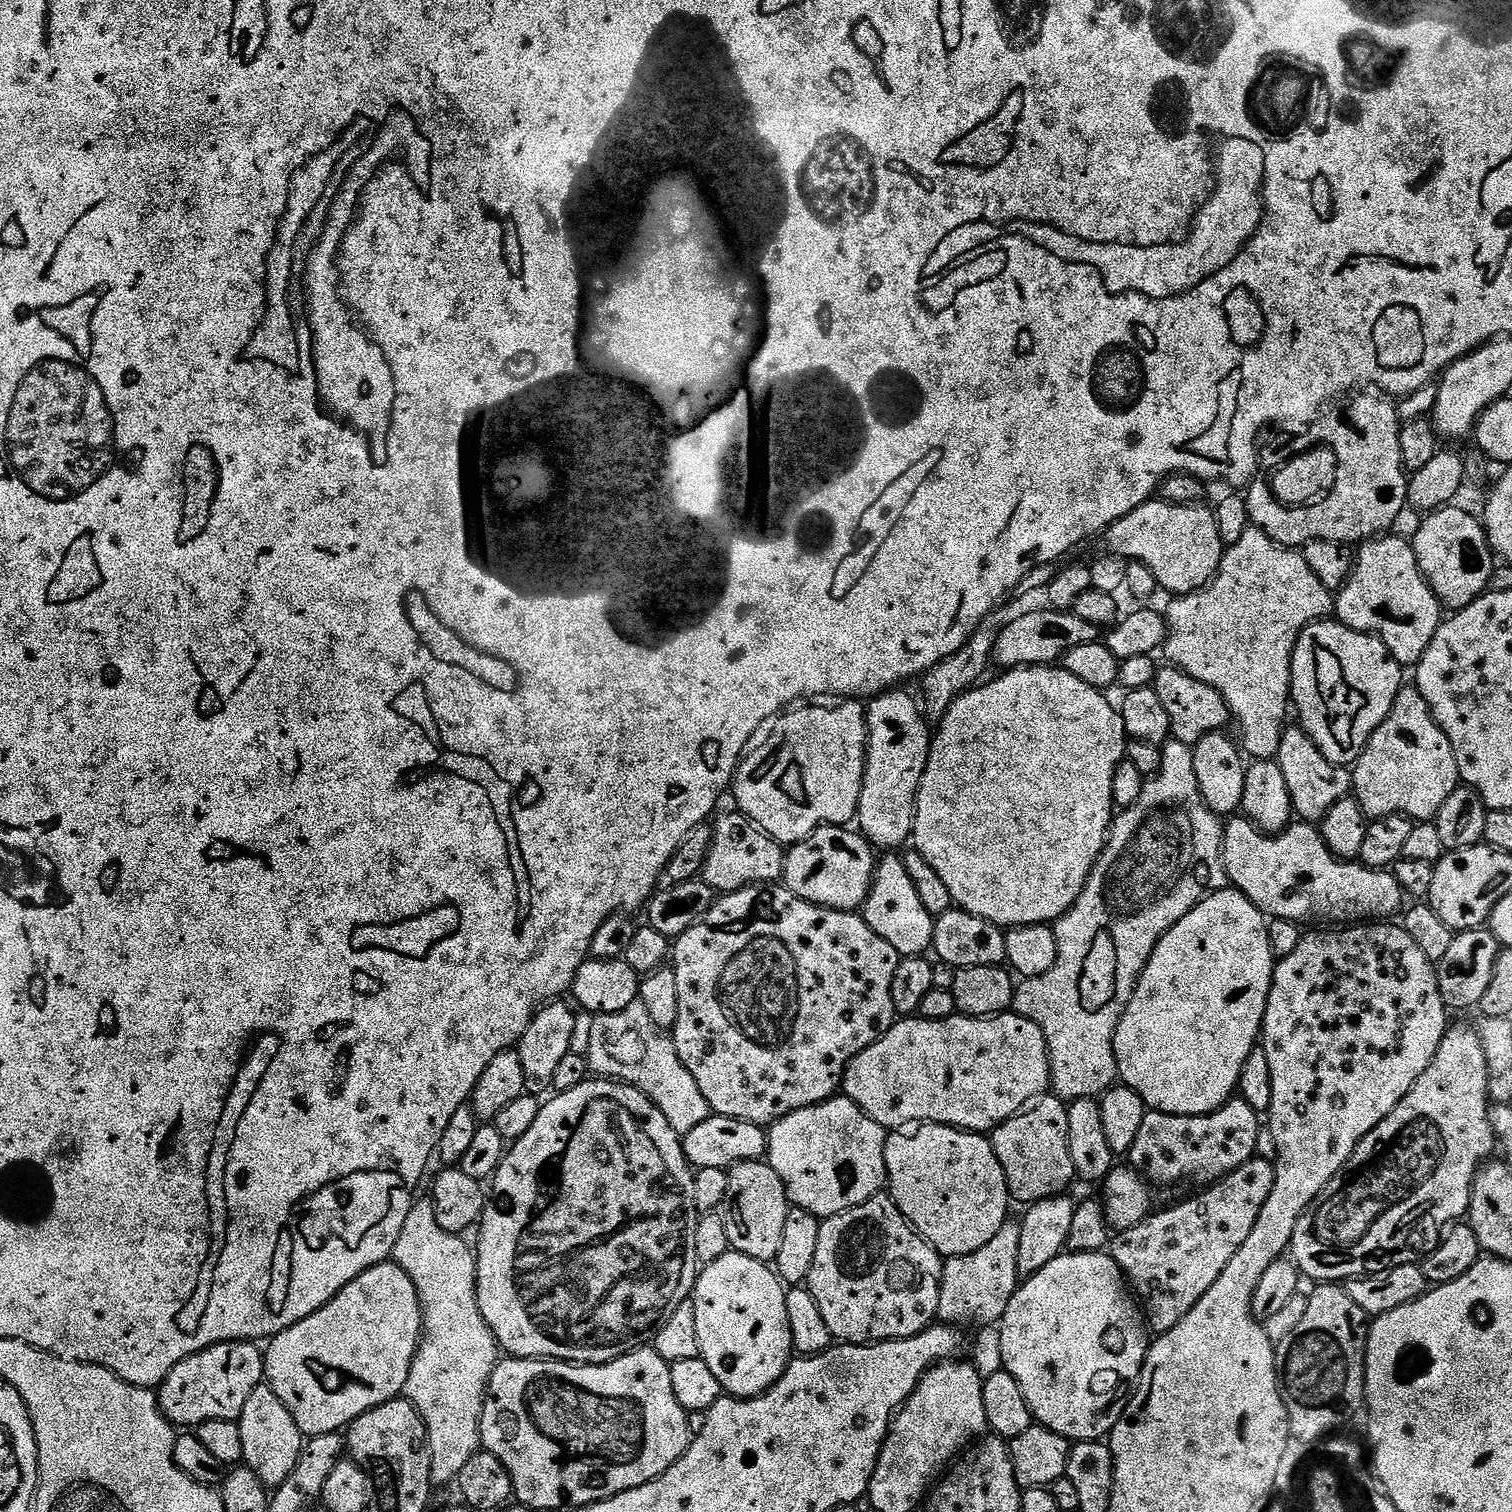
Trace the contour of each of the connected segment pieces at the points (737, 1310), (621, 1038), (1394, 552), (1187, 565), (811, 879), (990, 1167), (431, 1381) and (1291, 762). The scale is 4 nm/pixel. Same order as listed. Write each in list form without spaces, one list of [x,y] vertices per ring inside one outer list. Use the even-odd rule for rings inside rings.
[[[725,1258],[705,1264],[696,1277],[690,1299],[694,1306],[694,1323],[698,1326],[700,1359],[710,1366],[727,1395],[763,1396],[767,1388],[773,1388],[778,1378],[782,1378],[794,1359],[790,1318],[786,1318],[784,1307],[778,1306],[782,1281],[771,1271],[764,1272],[763,1260],[751,1261],[750,1266],[740,1258],[733,1264],[730,1261]]]
[[[639,998],[626,1006],[626,1010],[618,1010],[614,1014],[599,1014],[588,1028],[588,1071],[593,1077],[615,1080],[638,1089],[662,1114],[666,1114],[666,1122],[683,1138],[694,1126],[706,1122],[710,1109],[706,1098],[702,1098],[702,1090],[698,1090],[698,1082],[694,1082],[694,1074],[682,1066],[682,1058],[678,1058],[678,1050],[674,1046],[671,1035],[665,1034],[654,1026],[646,1006],[642,1006]]]
[[[1392,535],[1373,538],[1359,549],[1348,581],[1335,597],[1334,616],[1348,628],[1377,636],[1401,666],[1415,666],[1440,629],[1442,605],[1422,574],[1411,543]]]
[[[1159,498],[1150,499],[1108,527],[1107,551],[1128,562],[1144,563],[1154,574],[1157,585],[1172,592],[1173,597],[1196,592],[1215,578],[1226,551],[1222,538],[1218,538],[1216,512],[1204,506],[1200,502],[1167,504]]]
[[[825,826],[819,828],[813,836],[791,845],[784,857],[784,874],[782,883],[798,897],[811,904],[821,904],[824,908],[836,908],[840,912],[859,909],[872,888],[872,875],[876,873],[878,863],[874,849],[859,831],[848,826]]]
[[[925,1123],[913,1132],[916,1132],[913,1136],[904,1136],[908,1134],[896,1130],[889,1135],[886,1142],[887,1191],[912,1229],[941,1257],[973,1254],[998,1234],[1009,1219],[1006,1174],[1002,1162],[998,1162],[998,1154],[994,1154],[991,1139],[978,1132],[949,1128],[946,1124]]]
[[[417,1199],[410,1214],[406,1214],[402,1234],[398,1234],[398,1242],[394,1242],[391,1254],[394,1263],[406,1270],[406,1274],[414,1282],[420,1313],[424,1315],[424,1330],[408,1371],[408,1381],[403,1395],[420,1412],[422,1422],[428,1431],[430,1470],[433,1485],[436,1486],[448,1486],[459,1481],[466,1462],[470,1462],[470,1458],[474,1458],[474,1454],[481,1451],[480,1419],[484,1409],[484,1395],[502,1356],[490,1326],[486,1326],[486,1318],[482,1318],[482,1310],[478,1310],[476,1253],[473,1245],[467,1244],[464,1239],[463,1235],[447,1232],[442,1230],[442,1226],[438,1226],[431,1199]]]
[[[1299,726],[1285,727],[1275,761],[1286,778],[1286,790],[1290,790],[1293,813],[1301,821],[1320,822],[1335,803],[1352,792],[1351,771],[1347,767],[1331,764]]]

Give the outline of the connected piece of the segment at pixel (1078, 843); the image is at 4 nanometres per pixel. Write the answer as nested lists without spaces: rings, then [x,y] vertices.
[[[1063,666],[1009,668],[1000,675],[1004,676],[997,680],[989,679],[963,692],[938,721],[926,770],[922,774],[922,782],[916,795],[912,840],[915,851],[920,852],[922,858],[930,862],[930,866],[934,866],[934,871],[938,873],[938,878],[942,878],[946,890],[950,890],[950,898],[959,911],[974,914],[986,922],[998,925],[1001,930],[1031,924],[1051,925],[1072,909],[1108,841],[1108,830],[1114,819],[1114,770],[1126,758],[1124,723],[1117,705],[1111,704],[1101,689],[1088,685],[1082,678],[1076,678]]]

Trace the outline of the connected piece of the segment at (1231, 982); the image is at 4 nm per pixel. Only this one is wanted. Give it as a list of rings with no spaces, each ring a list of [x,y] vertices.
[[[1234,887],[1220,889],[1204,897],[1190,914],[1186,914],[1158,942],[1158,946],[1150,954],[1150,962],[1142,970],[1140,980],[1136,984],[1134,994],[1122,1014],[1114,1034],[1114,1054],[1116,1055],[1116,1071],[1123,1087],[1134,1090],[1142,1098],[1142,1102],[1151,1111],[1165,1112],[1175,1116],[1206,1116],[1216,1112],[1223,1104],[1233,1099],[1234,1093],[1240,1087],[1242,1066],[1246,1066],[1246,1058],[1258,1047],[1262,1036],[1264,1015],[1268,1005],[1268,995],[1272,989],[1272,971],[1276,969],[1277,961],[1270,950],[1270,934],[1268,920],[1263,912]]]

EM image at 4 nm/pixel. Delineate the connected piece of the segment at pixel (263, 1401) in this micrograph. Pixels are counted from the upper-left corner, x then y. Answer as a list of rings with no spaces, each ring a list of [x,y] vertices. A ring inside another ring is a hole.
[[[267,1384],[260,1385],[250,1394],[246,1406],[242,1406],[242,1414],[238,1421],[242,1430],[243,1463],[269,1490],[275,1490],[286,1478],[290,1478],[290,1470],[298,1463],[298,1454],[302,1454],[302,1446],[306,1439],[303,1432],[298,1430],[298,1422],[282,1406],[282,1398],[274,1394]]]

